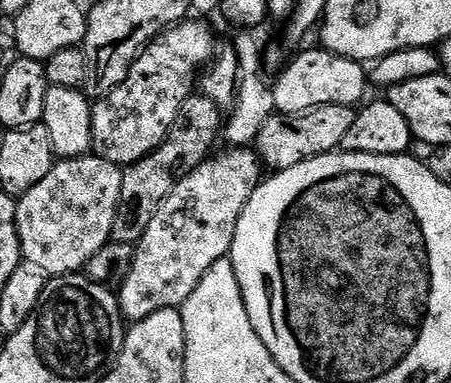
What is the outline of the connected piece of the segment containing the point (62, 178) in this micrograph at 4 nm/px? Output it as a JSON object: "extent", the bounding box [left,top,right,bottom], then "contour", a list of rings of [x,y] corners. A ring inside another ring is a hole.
{"extent":[16,153,123,277],"contour":[[[94,153],[56,162],[44,180],[38,181],[34,189],[19,196],[16,204],[16,224],[23,262],[38,265],[50,277],[63,277],[87,268],[91,258],[111,240],[123,176],[121,168],[99,159]]]}

